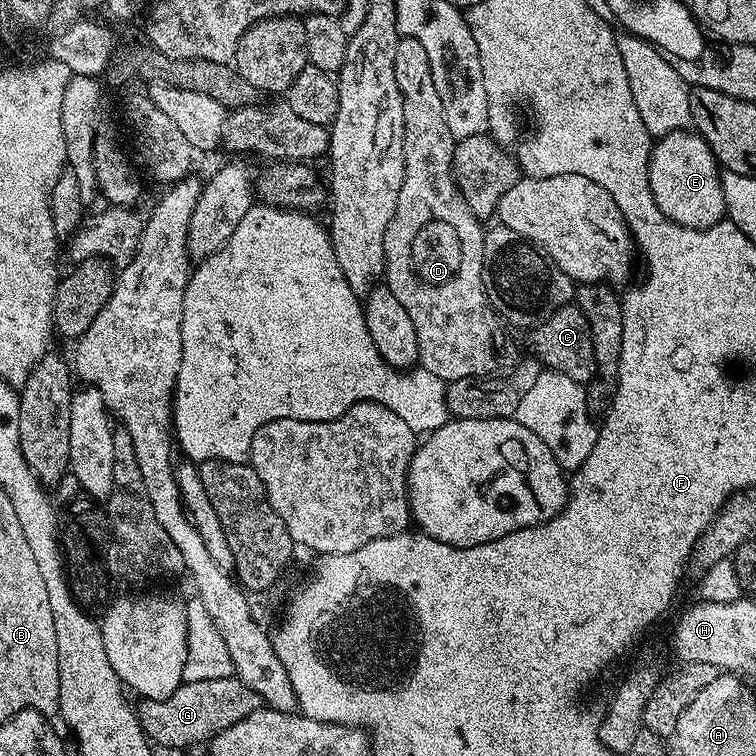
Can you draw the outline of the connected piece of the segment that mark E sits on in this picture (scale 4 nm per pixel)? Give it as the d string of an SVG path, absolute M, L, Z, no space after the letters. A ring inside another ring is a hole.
M677 130L667 132L653 143L650 162L648 163L648 177L650 178L650 190L654 194L654 202L666 218L678 222L682 226L691 228L709 228L717 222L725 219L724 191L720 177L722 169L716 163L716 155L710 150L710 146L700 135L692 130Z

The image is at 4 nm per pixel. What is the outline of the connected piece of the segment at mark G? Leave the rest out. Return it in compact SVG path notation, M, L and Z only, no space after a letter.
M235 675L226 678L214 678L210 682L190 682L178 686L174 694L165 700L145 700L141 699L135 705L136 717L140 719L140 725L144 735L148 737L153 745L161 744L164 748L188 748L191 744L200 744L211 741L212 737L217 736L222 730L226 730L235 723L242 722L250 714L254 714L260 707L262 701L246 682L236 679Z

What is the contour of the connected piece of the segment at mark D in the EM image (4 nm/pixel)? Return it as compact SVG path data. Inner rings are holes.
M409 36L400 37L398 50L394 50L394 78L398 78L404 111L404 177L402 190L398 190L398 206L386 230L384 243L387 288L402 302L403 309L414 324L420 351L419 367L437 376L441 382L499 373L509 367L508 340L500 329L500 317L484 293L486 228L480 225L483 223L468 209L460 191L456 189L452 177L456 139L450 134L450 126L446 126L442 98L438 98L438 86L434 86L434 74L430 74L430 58L426 58L422 42Z

